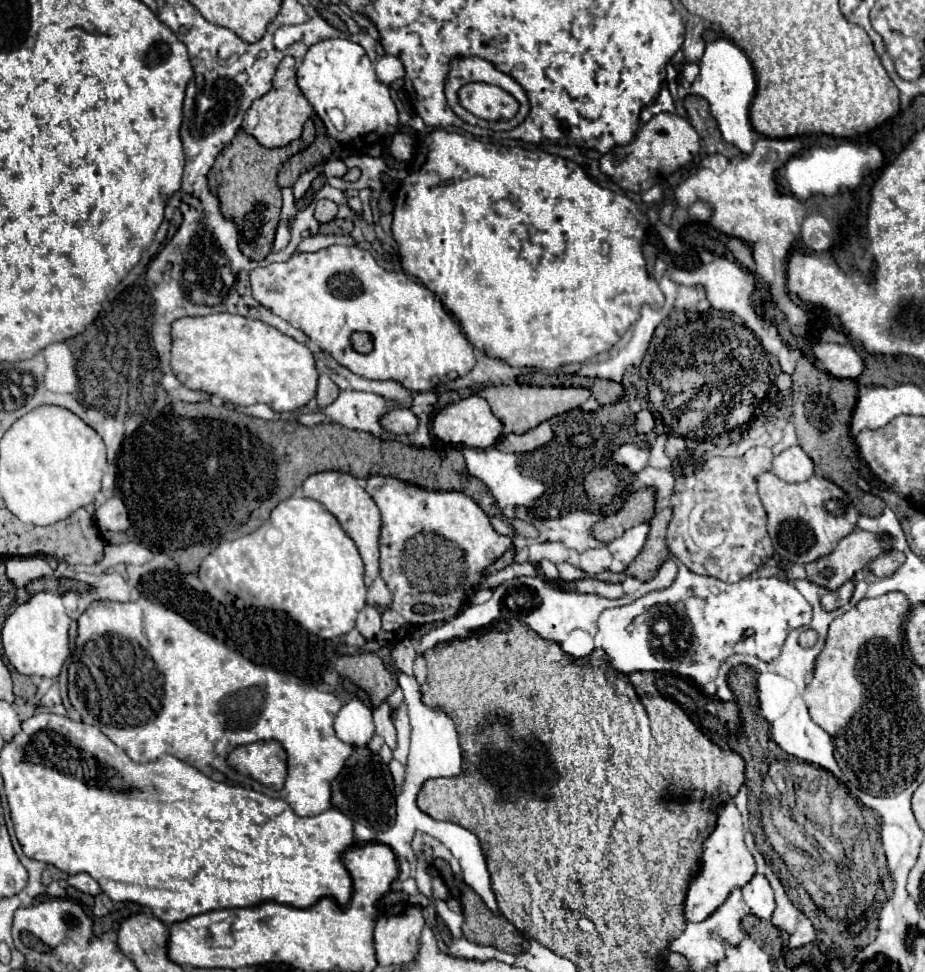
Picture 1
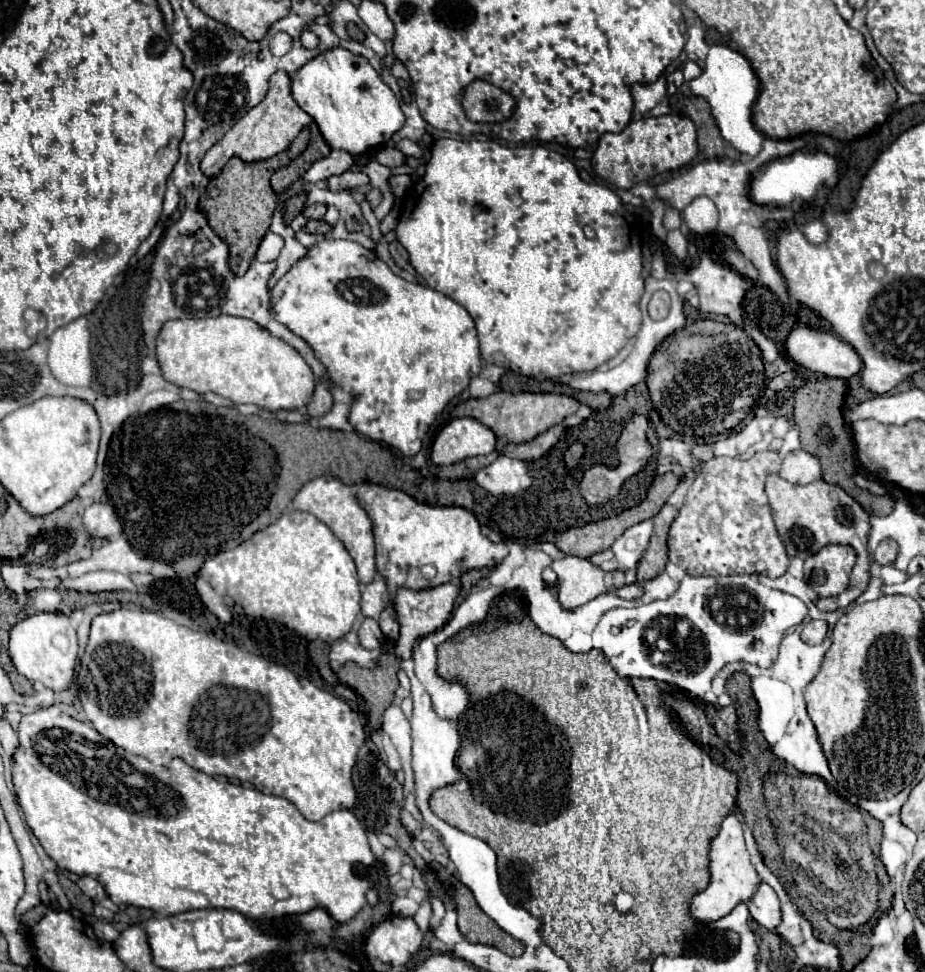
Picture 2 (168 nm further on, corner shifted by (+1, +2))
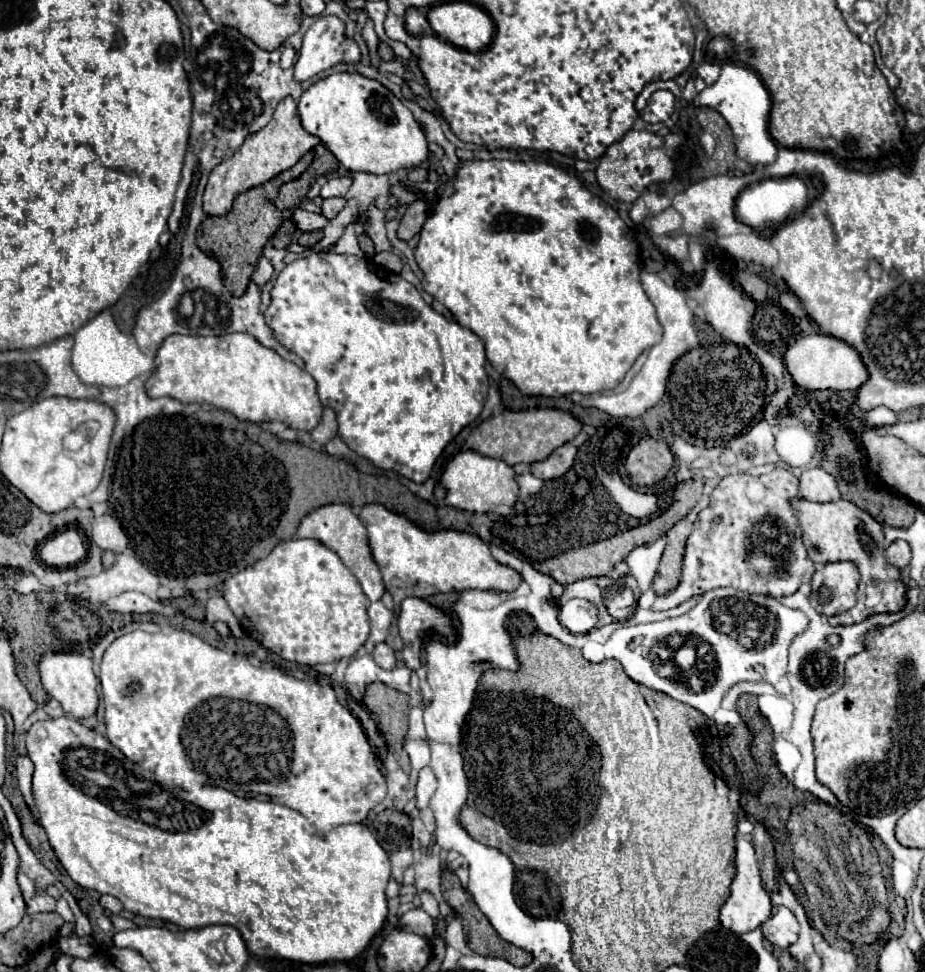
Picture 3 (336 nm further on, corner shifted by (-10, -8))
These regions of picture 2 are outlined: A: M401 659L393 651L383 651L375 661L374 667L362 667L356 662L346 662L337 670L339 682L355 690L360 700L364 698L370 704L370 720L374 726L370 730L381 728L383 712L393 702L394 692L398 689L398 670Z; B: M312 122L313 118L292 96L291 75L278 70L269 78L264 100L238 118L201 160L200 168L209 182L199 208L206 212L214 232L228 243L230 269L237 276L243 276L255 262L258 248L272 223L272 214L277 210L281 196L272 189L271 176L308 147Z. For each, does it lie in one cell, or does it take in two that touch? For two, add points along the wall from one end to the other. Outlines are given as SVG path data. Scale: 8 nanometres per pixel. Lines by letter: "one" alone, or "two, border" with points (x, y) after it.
A: one
B: two, border (308, 126), (282, 151), (255, 161), (245, 161), (234, 154), (218, 173), (209, 177)

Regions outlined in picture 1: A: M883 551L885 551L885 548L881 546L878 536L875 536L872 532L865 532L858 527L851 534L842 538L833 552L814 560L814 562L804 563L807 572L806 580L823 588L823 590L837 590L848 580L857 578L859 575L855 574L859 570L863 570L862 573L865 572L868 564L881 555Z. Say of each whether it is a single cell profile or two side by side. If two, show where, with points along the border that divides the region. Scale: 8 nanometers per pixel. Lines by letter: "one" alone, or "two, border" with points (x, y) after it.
A: one

